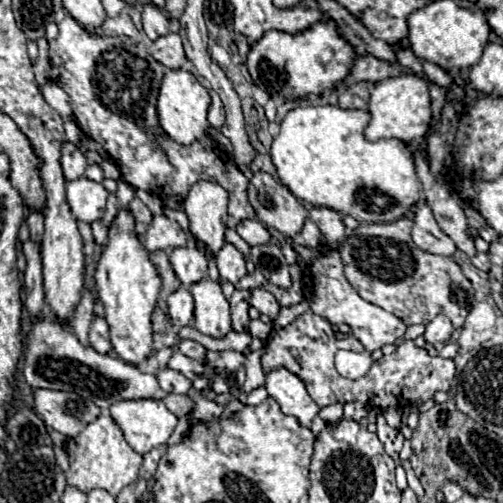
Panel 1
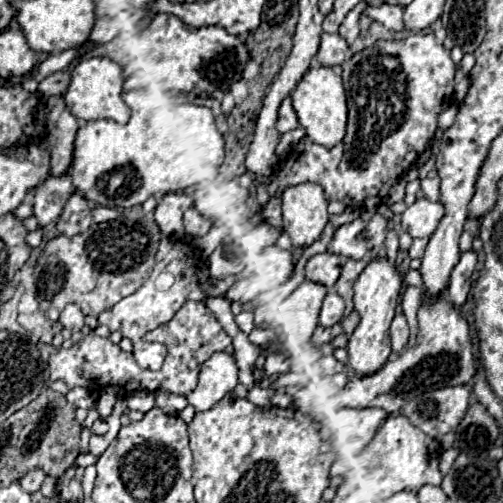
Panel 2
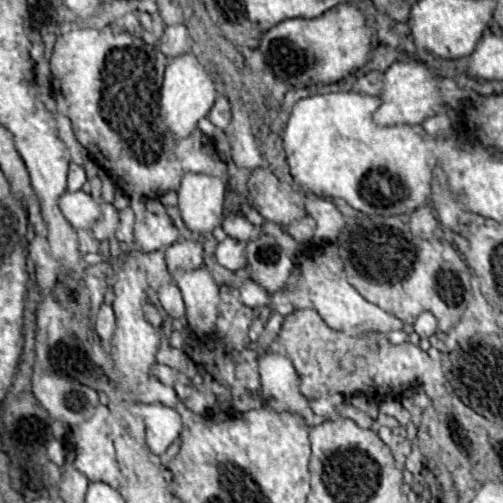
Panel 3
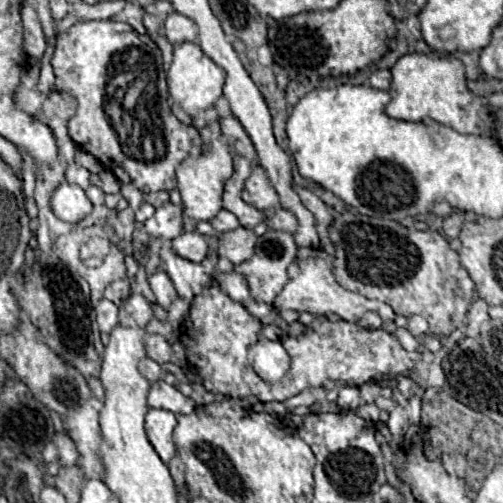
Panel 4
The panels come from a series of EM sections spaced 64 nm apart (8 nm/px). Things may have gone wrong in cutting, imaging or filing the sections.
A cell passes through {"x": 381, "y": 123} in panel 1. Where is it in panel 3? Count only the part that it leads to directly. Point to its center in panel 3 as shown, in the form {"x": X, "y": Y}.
{"x": 410, "y": 94}

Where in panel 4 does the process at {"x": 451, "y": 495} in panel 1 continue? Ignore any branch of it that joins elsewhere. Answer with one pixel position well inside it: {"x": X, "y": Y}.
{"x": 455, "y": 465}

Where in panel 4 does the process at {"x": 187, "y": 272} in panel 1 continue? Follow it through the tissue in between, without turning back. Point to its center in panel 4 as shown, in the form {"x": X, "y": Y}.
{"x": 194, "y": 246}

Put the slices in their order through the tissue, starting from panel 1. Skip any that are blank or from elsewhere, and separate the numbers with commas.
1, 2, 3, 4

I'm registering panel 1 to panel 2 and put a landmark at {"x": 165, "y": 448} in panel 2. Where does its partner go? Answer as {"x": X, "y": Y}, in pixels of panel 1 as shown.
{"x": 335, "y": 455}

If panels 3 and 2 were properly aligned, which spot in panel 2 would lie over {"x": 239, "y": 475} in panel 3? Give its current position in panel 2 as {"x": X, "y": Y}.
{"x": 260, "y": 468}

